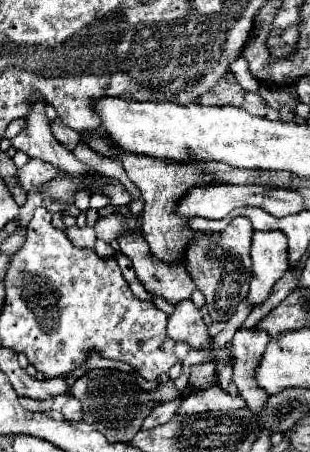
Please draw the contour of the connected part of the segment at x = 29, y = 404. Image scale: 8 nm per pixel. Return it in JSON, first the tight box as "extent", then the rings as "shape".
{"extent":[19,397,53,413],"shape":[[[19,397],[19,403],[25,411],[33,411],[33,413],[41,413],[41,411],[49,411],[53,405],[53,399],[47,401],[37,401],[37,399],[29,399],[29,397]]]}

